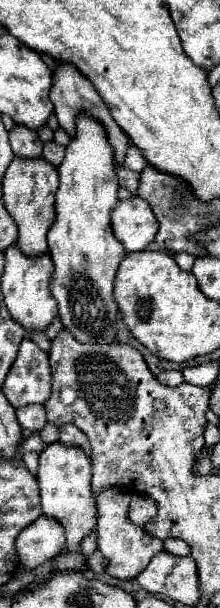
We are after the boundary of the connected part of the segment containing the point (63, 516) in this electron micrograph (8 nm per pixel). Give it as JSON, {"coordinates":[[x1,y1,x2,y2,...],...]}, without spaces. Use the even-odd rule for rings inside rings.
{"coordinates":[[56,441,40,453,38,485,40,485,42,511,44,515,58,519,66,529,66,545,58,555,56,571,76,569,86,573,86,559,78,553,78,545,82,537,86,537,96,527,96,503,92,497,90,479,92,479,92,461,82,447,68,447]]}

